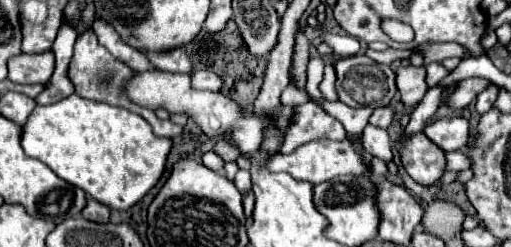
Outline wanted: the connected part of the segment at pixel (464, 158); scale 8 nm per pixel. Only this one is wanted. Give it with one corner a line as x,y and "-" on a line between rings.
447,152
447,170
467,170
471,158
465,152

